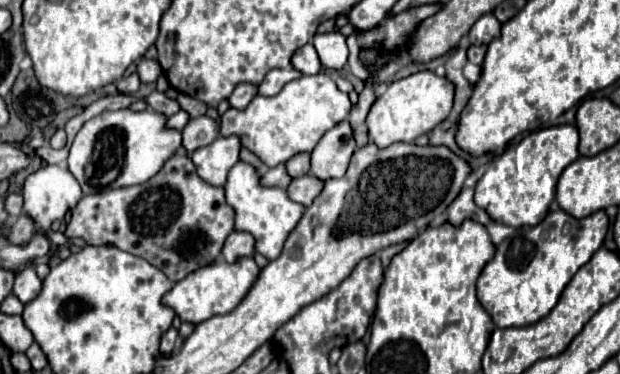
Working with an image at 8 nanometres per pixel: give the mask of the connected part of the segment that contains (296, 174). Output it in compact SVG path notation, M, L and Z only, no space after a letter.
M296 154L286 162L286 170L292 178L300 178L306 176L310 172L310 154Z

